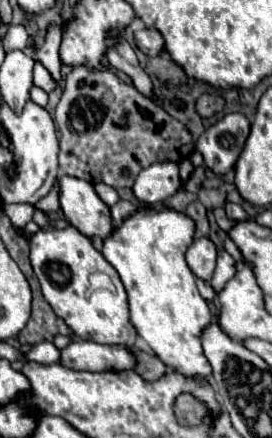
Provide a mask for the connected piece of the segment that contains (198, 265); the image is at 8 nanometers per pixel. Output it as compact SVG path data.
M198 238L186 252L186 262L194 276L210 280L216 268L216 244L210 238Z

